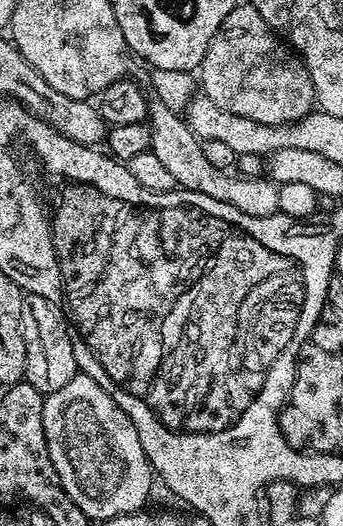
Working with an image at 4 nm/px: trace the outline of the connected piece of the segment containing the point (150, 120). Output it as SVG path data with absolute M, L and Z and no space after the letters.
M153 94L147 103L147 123L151 129L151 148L156 157L161 159L162 165L173 174L177 186L181 190L205 193L214 200L226 201L254 217L272 216L279 212L279 186L269 178L252 179L250 177L236 177L234 173L222 171L213 164L202 152L202 141L190 129L187 120L175 111L167 109L159 98Z

